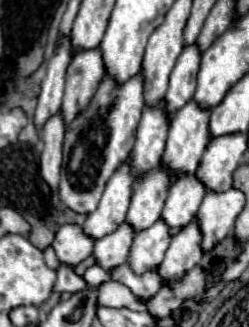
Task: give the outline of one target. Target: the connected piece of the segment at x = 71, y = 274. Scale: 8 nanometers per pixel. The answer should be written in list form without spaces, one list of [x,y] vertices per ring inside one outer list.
[[[60,266],[58,268],[58,280],[54,284],[54,292],[64,292],[64,290],[74,290],[74,292],[82,292],[88,288],[88,282],[80,276],[76,276],[74,270],[70,270],[68,266]]]

